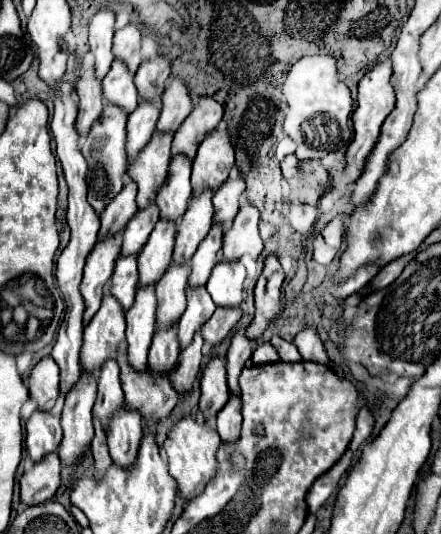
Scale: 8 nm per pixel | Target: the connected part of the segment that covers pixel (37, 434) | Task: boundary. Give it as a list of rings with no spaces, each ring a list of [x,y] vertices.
[[[34,411],[32,417],[26,421],[26,449],[34,461],[40,461],[44,455],[56,451],[62,443],[62,427],[60,415],[52,415],[50,411]]]

